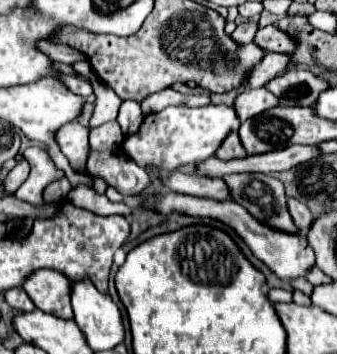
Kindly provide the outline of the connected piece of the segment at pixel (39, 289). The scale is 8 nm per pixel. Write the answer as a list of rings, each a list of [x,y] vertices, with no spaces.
[[[39,269],[21,285],[25,293],[31,297],[37,309],[51,313],[55,317],[73,319],[73,309],[69,303],[71,297],[71,281],[59,271],[53,269]]]

